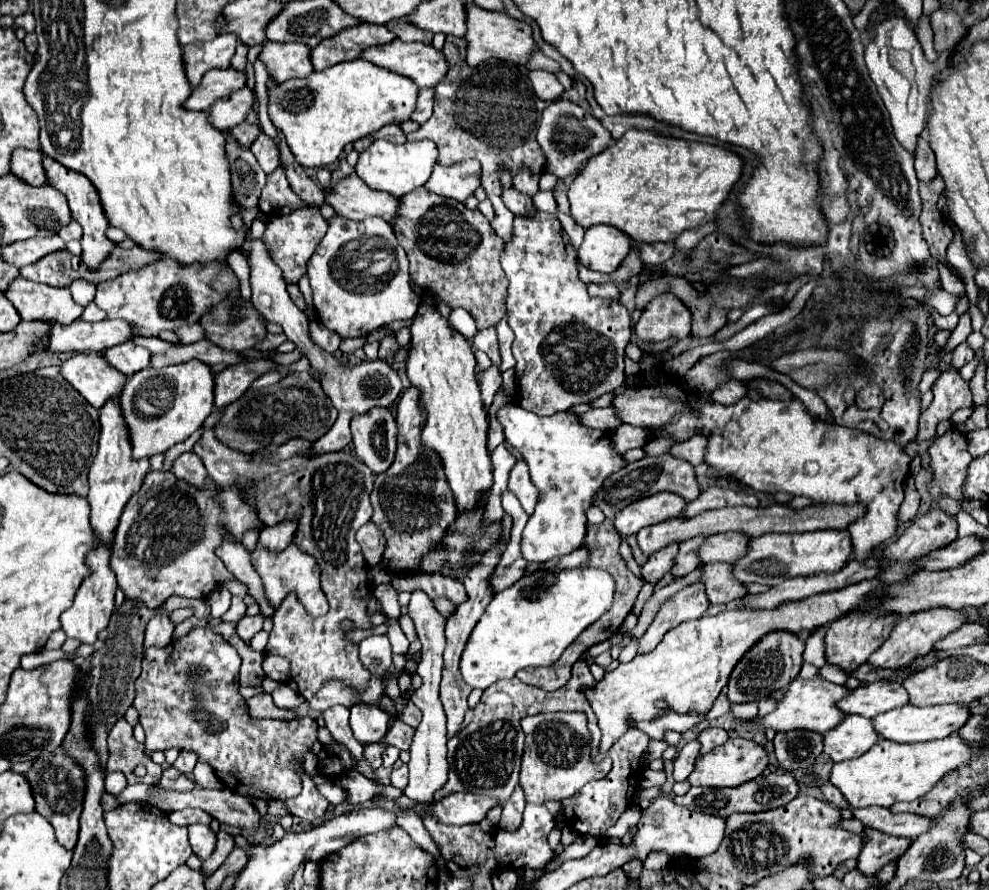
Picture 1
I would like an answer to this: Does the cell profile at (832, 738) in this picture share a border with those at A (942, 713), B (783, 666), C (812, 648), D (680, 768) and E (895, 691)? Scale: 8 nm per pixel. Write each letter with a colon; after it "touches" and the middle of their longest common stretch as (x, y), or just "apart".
A: touches (874, 730)
B: apart
C: apart
D: apart
E: touches (857, 715)

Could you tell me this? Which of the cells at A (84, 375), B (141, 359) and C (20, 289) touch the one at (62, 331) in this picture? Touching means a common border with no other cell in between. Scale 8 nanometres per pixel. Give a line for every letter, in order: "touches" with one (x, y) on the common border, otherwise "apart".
A: touches (88, 352)
B: touches (114, 344)
C: touches (65, 324)

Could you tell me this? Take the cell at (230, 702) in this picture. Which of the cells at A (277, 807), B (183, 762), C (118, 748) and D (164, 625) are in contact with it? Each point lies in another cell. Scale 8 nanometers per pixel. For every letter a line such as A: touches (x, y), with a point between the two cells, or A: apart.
A: touches (276, 799)
B: touches (193, 750)
C: touches (145, 751)
D: touches (159, 646)

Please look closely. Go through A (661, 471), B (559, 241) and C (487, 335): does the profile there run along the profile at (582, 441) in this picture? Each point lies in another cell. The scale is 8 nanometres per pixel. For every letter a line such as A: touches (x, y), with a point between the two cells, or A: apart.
A: touches (604, 480)
B: touches (535, 413)
C: apart

